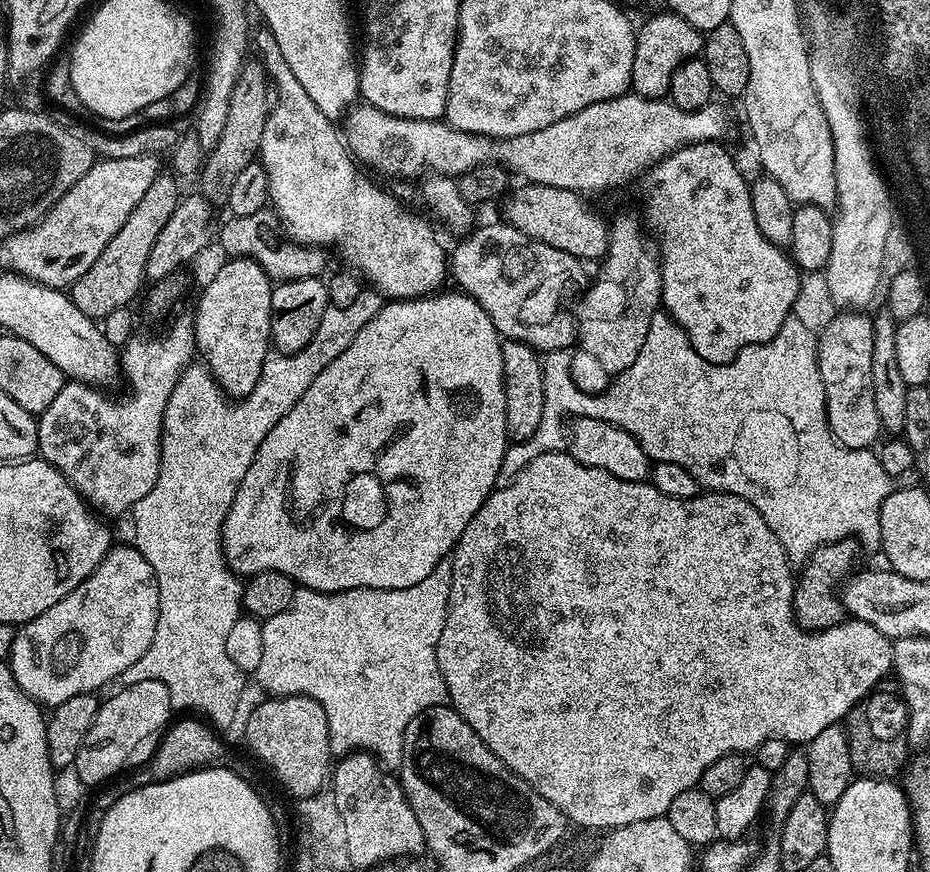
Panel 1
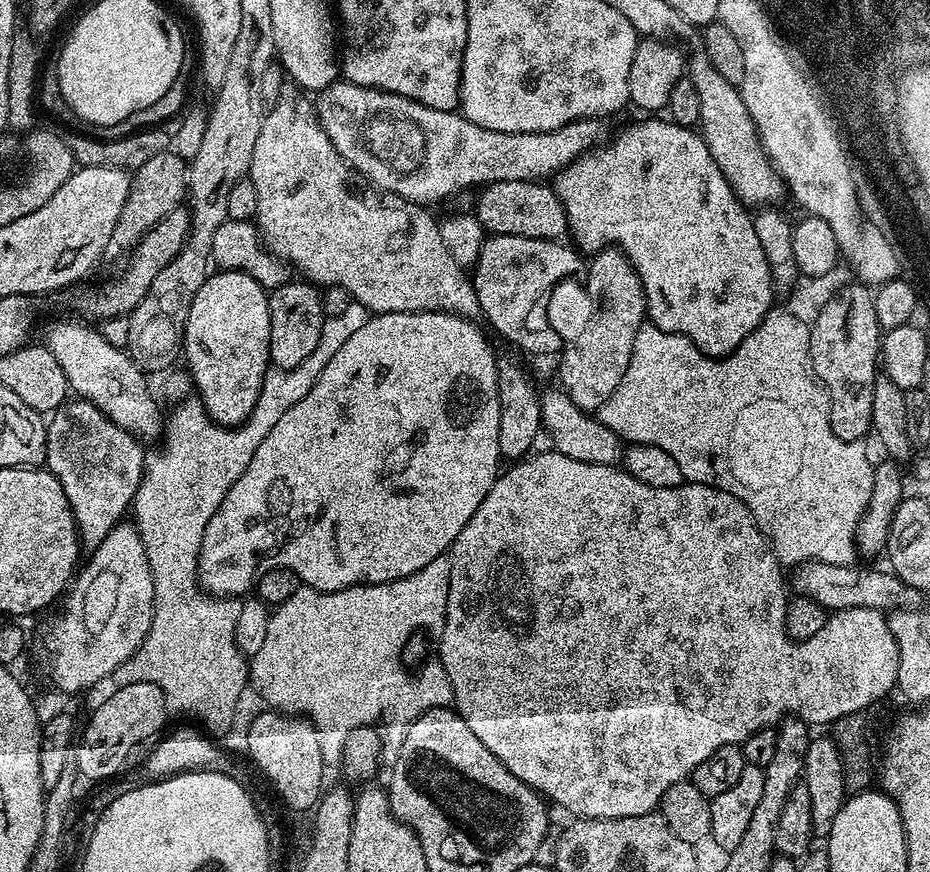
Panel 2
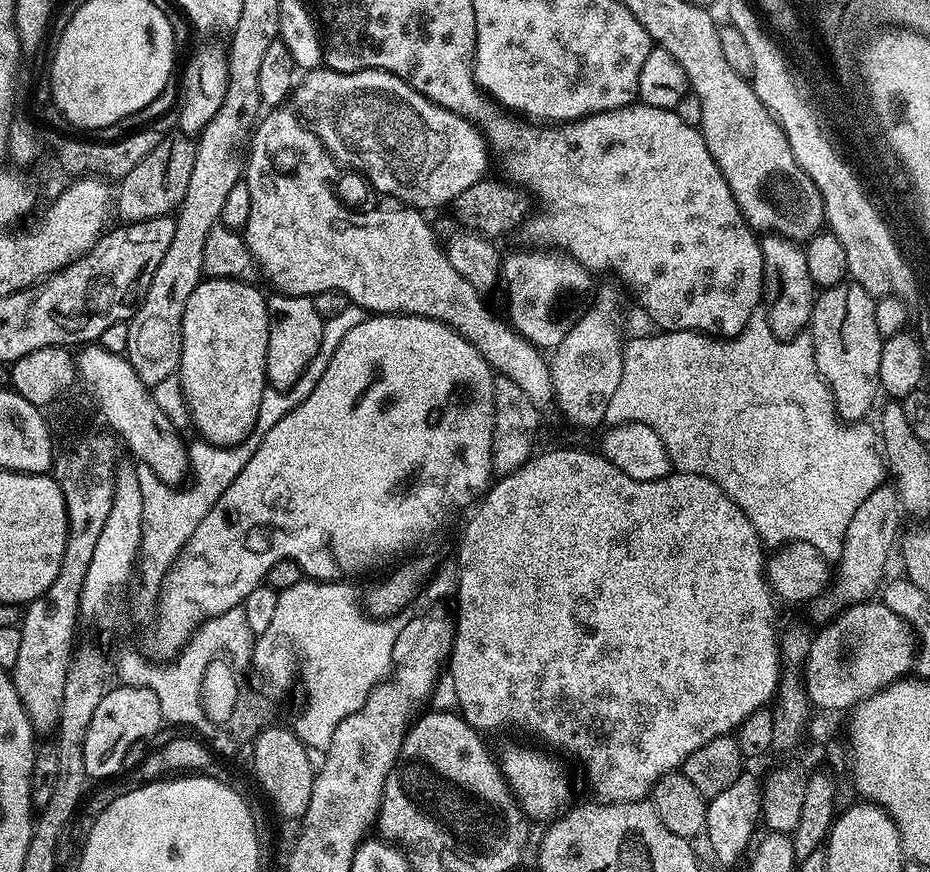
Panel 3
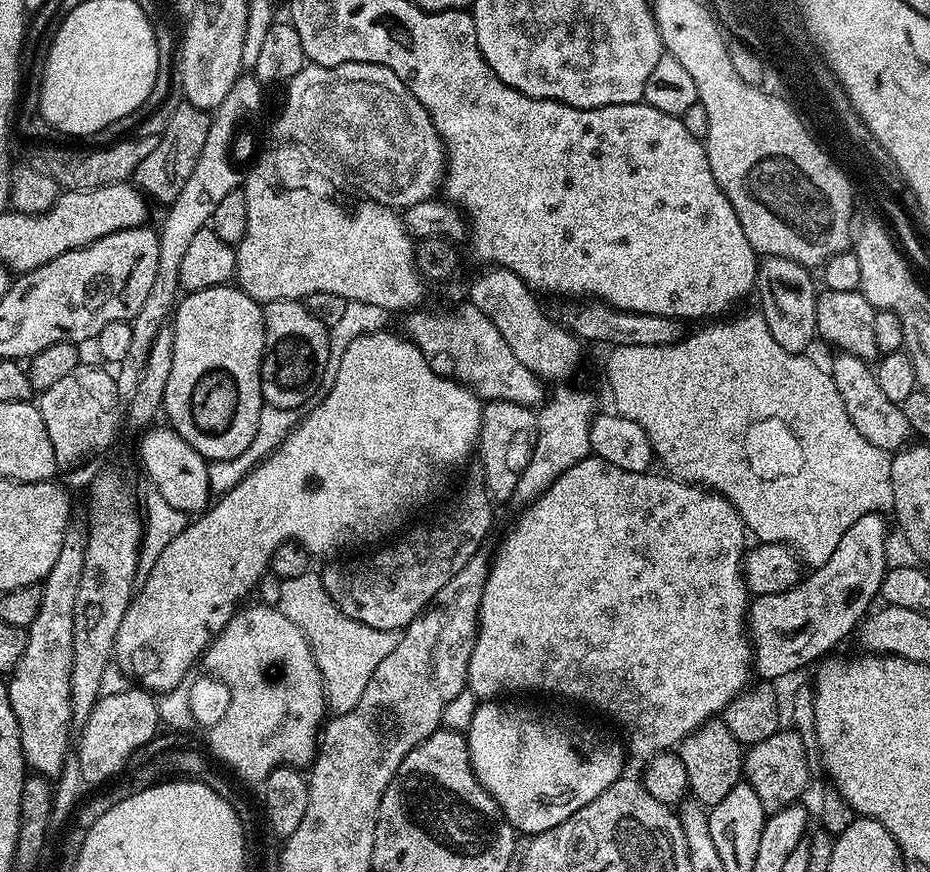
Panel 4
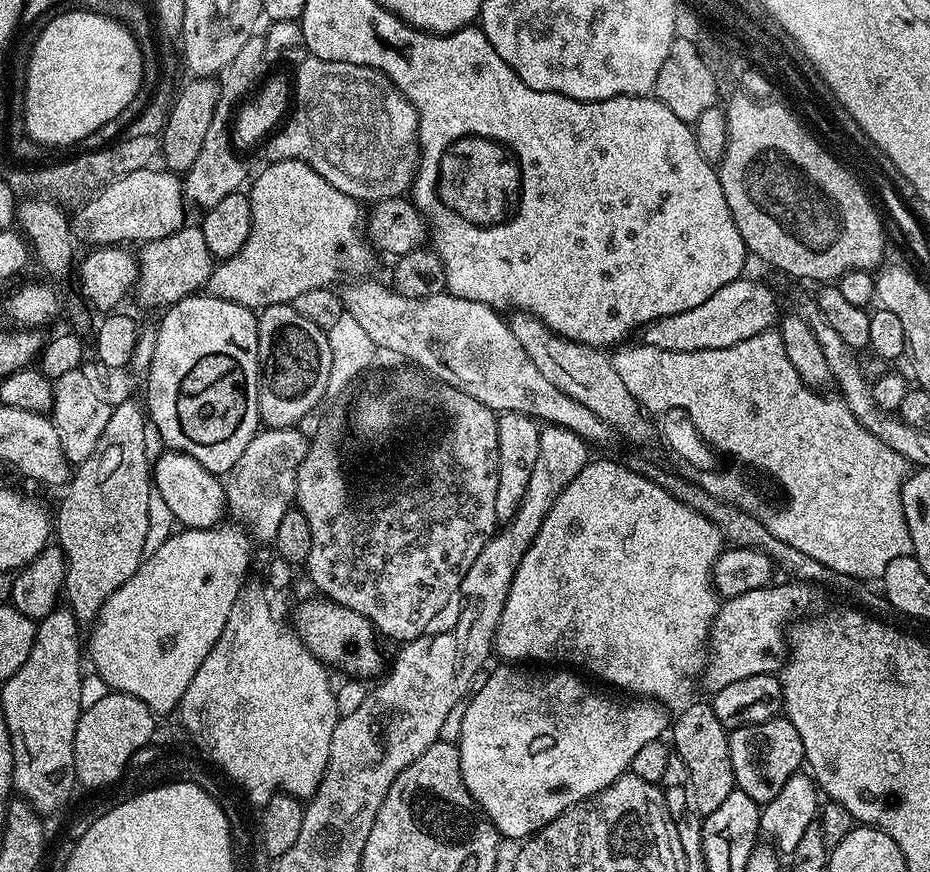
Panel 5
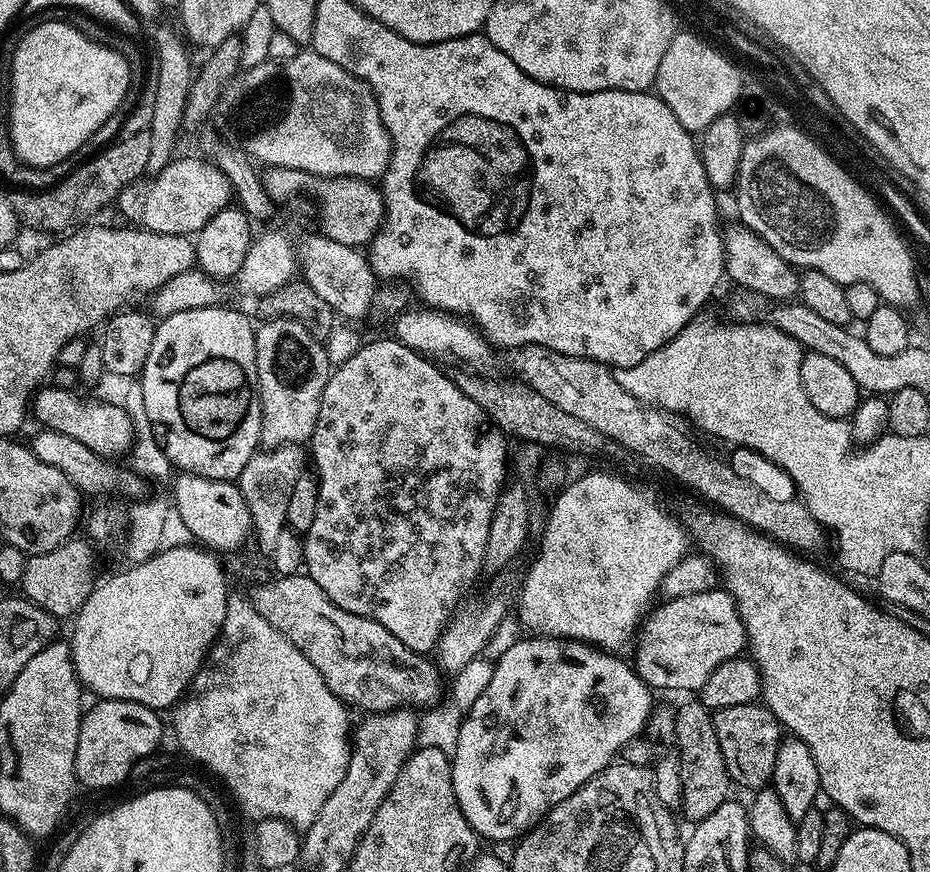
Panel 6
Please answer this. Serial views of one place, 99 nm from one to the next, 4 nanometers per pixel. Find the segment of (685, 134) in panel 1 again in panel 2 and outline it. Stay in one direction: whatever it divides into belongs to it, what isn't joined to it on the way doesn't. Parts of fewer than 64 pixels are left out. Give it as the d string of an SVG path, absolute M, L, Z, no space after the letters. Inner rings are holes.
M337 79L335 84L323 89L315 97L316 118L322 130L334 142L345 164L356 168L372 184L393 192L393 197L421 206L433 206L439 200L455 197L457 192L473 186L493 184L499 180L535 180L555 177L568 164L584 152L591 152L605 139L604 123L600 118L575 120L562 126L557 132L499 132L486 130L470 122L459 111L443 112L421 104L419 100L407 100L397 92L384 92L381 88L367 88Z

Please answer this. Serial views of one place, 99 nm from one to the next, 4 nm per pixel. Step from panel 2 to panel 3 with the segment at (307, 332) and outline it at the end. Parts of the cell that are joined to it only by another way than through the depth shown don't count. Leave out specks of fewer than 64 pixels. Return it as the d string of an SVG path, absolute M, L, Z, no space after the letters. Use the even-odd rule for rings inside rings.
M272 294L268 302L268 345L266 346L266 380L279 392L292 389L310 366L314 354L322 346L324 322L314 310L311 296L286 296Z

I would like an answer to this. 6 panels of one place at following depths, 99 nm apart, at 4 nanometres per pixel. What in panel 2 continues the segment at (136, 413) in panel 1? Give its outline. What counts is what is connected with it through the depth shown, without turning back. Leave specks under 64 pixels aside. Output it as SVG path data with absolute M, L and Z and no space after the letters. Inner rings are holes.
M72 398L61 404L51 413L46 427L48 433L44 464L47 471L58 478L62 494L66 494L66 502L70 502L81 549L91 554L95 548L102 546L102 538L106 538L106 534L110 534L110 530L114 530L114 526L125 519L124 511L133 507L136 491L144 476L145 445L137 437L122 430L122 426L115 424L109 416L103 416L93 404L79 398Z

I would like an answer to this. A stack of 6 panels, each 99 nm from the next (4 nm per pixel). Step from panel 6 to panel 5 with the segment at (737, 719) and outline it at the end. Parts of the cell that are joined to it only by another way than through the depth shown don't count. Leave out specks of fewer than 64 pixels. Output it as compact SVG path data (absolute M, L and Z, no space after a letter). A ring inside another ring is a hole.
M773 718L761 724L733 728L728 733L728 745L735 787L750 794L750 798L761 806L769 804L778 795L778 790L782 790L782 786L786 786L786 782L790 782L793 774L801 771L805 763L802 738L798 738L798 730L794 730L787 718Z

